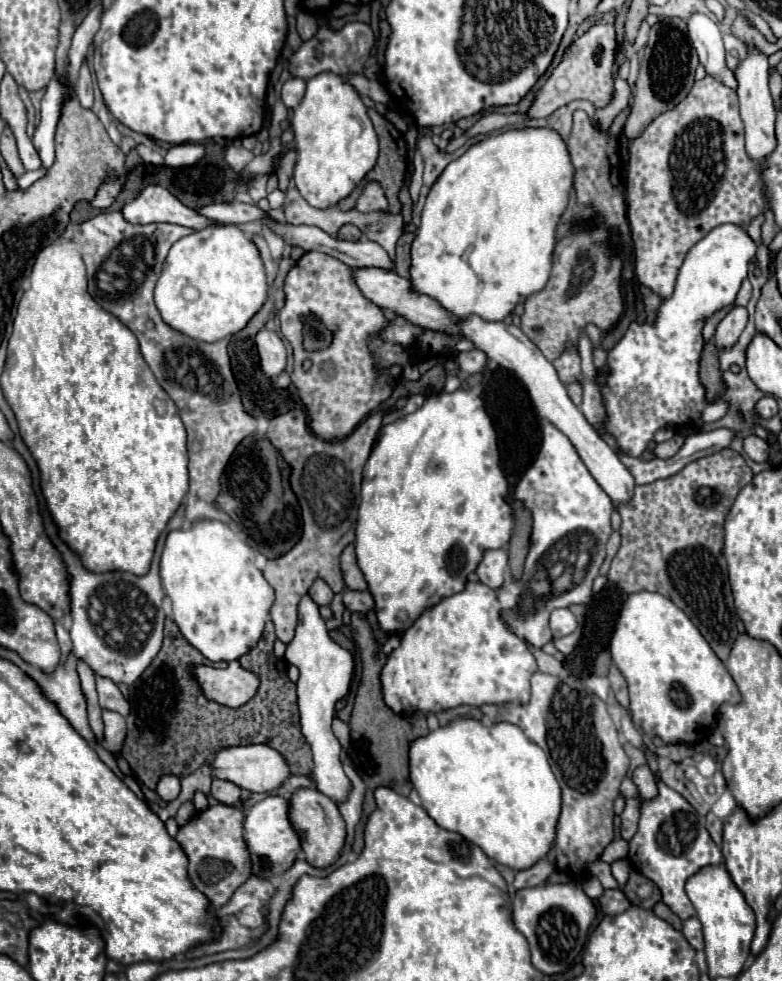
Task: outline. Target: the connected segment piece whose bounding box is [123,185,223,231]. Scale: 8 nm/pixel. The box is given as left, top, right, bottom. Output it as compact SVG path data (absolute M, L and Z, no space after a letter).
M147 185L137 199L133 199L131 203L127 203L123 207L123 217L129 221L129 223L177 223L177 225L185 225L185 227L191 227L191 229L205 229L205 227L211 227L211 225L223 225L223 223L217 223L201 213L197 213L195 209L189 209L185 207L179 199L175 199L167 189L159 187L159 185Z

